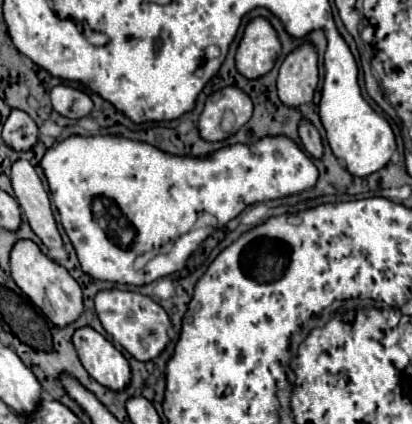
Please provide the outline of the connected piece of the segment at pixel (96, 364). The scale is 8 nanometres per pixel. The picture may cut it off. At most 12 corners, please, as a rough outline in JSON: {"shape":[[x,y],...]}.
{"shape":[[91,327],[73,345],[95,381],[113,391],[129,383],[127,359]]}

